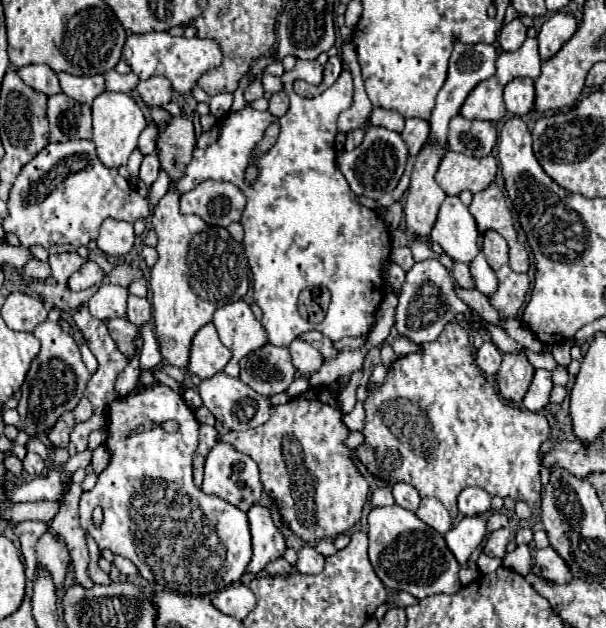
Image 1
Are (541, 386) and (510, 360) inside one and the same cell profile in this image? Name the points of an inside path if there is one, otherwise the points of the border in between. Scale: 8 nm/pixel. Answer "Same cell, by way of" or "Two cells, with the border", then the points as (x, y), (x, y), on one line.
Two cells, with the border (521, 407), (522, 402), (524, 401), (526, 394), (528, 393), (528, 388), (532, 383), (535, 374), (535, 369)

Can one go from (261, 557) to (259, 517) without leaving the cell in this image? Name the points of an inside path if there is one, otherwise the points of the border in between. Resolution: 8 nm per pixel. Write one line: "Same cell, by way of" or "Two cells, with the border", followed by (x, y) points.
Same cell, by way of (258, 537)

